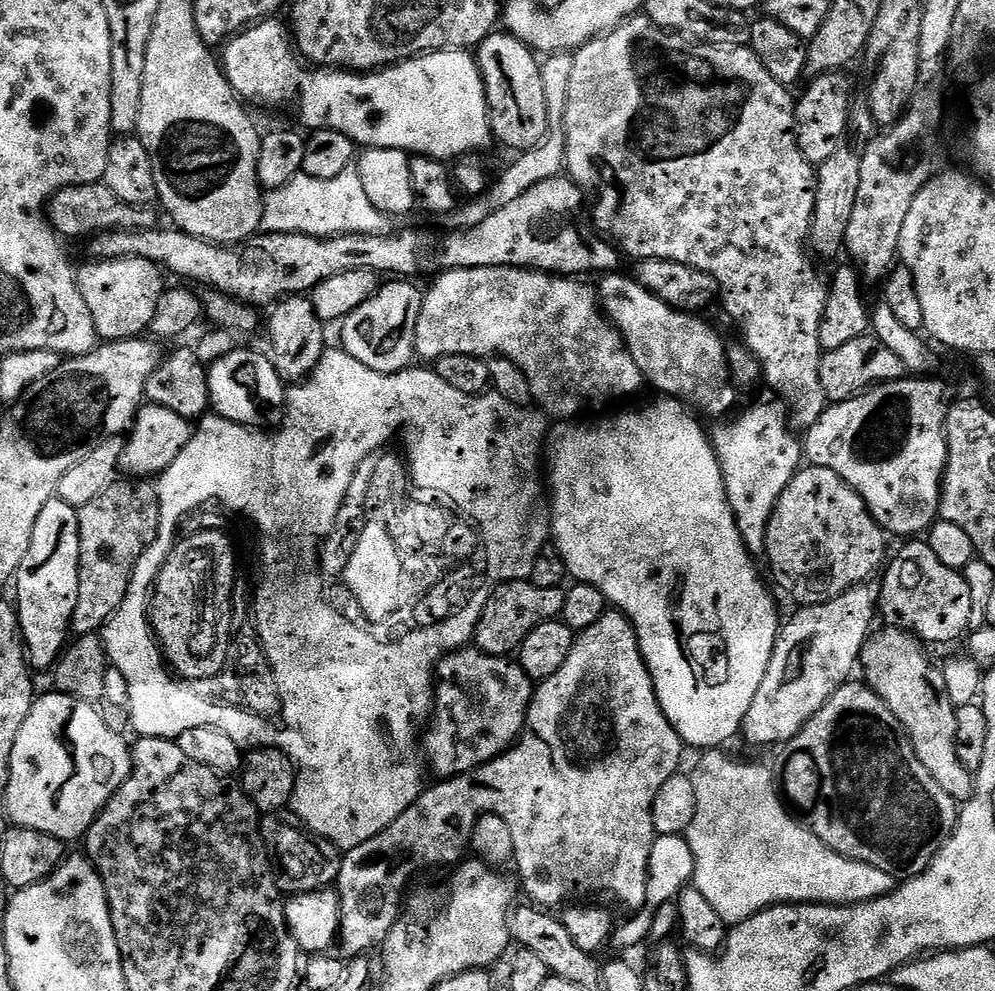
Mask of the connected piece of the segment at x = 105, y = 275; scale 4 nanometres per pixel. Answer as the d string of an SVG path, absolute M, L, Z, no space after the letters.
M133 256L121 260L96 260L91 263L77 267L75 273L82 302L86 302L90 318L94 318L97 337L104 342L143 337L151 329L158 302L166 290L165 273L160 265L146 258Z

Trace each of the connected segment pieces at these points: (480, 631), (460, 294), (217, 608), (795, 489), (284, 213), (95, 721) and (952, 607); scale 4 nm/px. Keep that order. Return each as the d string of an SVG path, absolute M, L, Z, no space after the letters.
M531 579L505 580L496 585L488 595L486 606L478 618L475 647L491 656L511 657L520 643L538 626L557 619L564 605L563 587L534 586Z
M490 266L489 268L463 268L462 270L450 270L441 272L439 276L431 281L432 284L423 293L424 301L422 310L418 314L418 326L416 327L416 356L419 359L435 362L450 354L470 354L471 356L482 356L485 358L503 358L514 362L526 374L530 382L533 401L549 417L557 416L555 419L560 422L568 422L579 412L584 412L587 408L596 408L599 404L608 404L611 400L624 400L627 396L632 396L640 387L645 387L646 381L644 374L638 370L634 358L624 347L624 341L620 338L620 331L612 325L611 320L604 314L600 306L598 292L580 278L565 278L555 274L541 272L530 268L507 268L506 266Z
M196 532L182 540L173 547L156 579L150 601L150 624L171 671L185 681L199 682L216 676L224 668L228 646L234 636L232 587L236 584L236 552L232 549L231 538L224 532Z
M804 466L797 472L790 486L782 490L782 498L778 498L768 523L764 546L777 586L786 595L793 596L797 605L807 606L825 604L828 600L838 598L838 594L871 581L875 577L872 575L881 571L886 560L884 539L886 533L870 514L866 502L842 478L838 478L834 470Z
M355 167L346 169L338 178L310 178L303 174L295 176L286 186L273 188L264 198L264 217L260 223L264 232L297 232L303 236L347 236L350 232L361 232L367 236L378 236L390 224L389 217L372 205L370 198L366 198L366 190L362 190L362 178Z
M49 690L45 696L37 695L35 697L30 714L26 718L26 722L22 726L22 730L18 730L18 738L14 738L14 750L10 754L10 778L8 779L8 789L2 797L2 804L8 807L6 813L7 819L11 821L17 828L29 828L30 830L42 830L51 836L57 836L60 840L71 842L71 840L79 841L81 837L87 833L88 828L96 821L96 815L100 813L106 806L106 802L114 793L120 789L122 782L126 782L126 778L132 769L132 749L129 741L124 741L114 729L108 728L108 724L104 721L104 716L99 712L96 704L85 704L78 698L67 696L55 690Z
M923 539L905 544L908 545L883 569L879 615L882 620L884 616L885 625L910 632L925 645L952 644L970 629L970 586L966 586L963 571L946 566Z

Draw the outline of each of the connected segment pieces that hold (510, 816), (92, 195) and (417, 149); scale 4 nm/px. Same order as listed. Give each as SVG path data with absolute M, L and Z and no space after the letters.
M609 610L604 613L602 618L598 618L598 622L594 622L594 626L590 626L587 628L585 632L579 633L573 639L572 649L570 650L570 658L566 658L566 662L562 664L562 670L558 670L558 674L554 674L550 678L546 678L545 680L539 681L535 685L532 701L530 702L530 706L528 707L528 717L526 718L526 722L524 723L524 730L520 733L519 740L516 741L515 744L512 745L511 748L508 749L507 752L504 752L500 756L495 756L493 760L490 762L486 762L481 766L481 768L476 768L473 772L464 772L460 776L450 776L444 779L441 779L440 784L436 784L431 788L431 786L425 787L423 791L420 793L420 797L416 799L402 814L398 814L398 818L394 818L394 822L390 822L390 826L386 826L386 830L382 830L378 834L374 834L374 838L370 838L366 842L362 842L362 846L354 846L353 848L347 849L343 853L342 859L340 861L340 877L336 880L335 887L338 889L340 893L340 934L338 937L338 948L341 953L345 957L348 958L360 958L365 954L364 952L368 952L371 950L379 949L380 945L384 943L384 939L386 938L386 934L390 934L390 930L394 926L394 922L399 918L400 913L402 911L402 905L406 900L406 893L409 891L408 883L411 882L412 879L415 878L419 872L424 872L427 868L440 868L443 864L449 864L449 866L455 866L461 861L465 859L466 853L469 851L470 845L472 843L472 831L474 830L474 826L478 822L478 818L480 816L485 816L486 814L490 814L493 812L495 816L498 818L502 818L506 822L506 826L510 826L510 834L514 834L514 850L516 851L516 855L514 857L515 867L520 867L520 872L524 875L524 884L522 880L522 888L528 891L527 899L531 901L533 905L543 906L548 910L556 910L561 906L567 905L569 902L575 901L572 900L575 896L584 896L580 898L588 898L592 896L609 896L612 900L617 900L620 904L625 904L626 907L632 908L631 910L640 910L645 907L648 903L648 899L646 898L646 878L648 877L648 867L650 866L650 850L654 846L654 842L657 838L656 827L654 826L654 822L652 821L652 807L654 806L654 798L658 798L658 790L662 790L662 786L666 786L666 782L668 779L674 775L677 775L681 771L680 768L680 755L686 752L686 745L683 740L680 739L678 733L676 733L676 728L671 722L666 718L666 714L662 710L662 706L658 702L658 694L654 690L654 682L652 681L652 675L648 673L648 667L646 666L646 662L644 661L644 656L640 653L640 643L638 642L638 638L636 637L636 632L632 628L632 623L628 621L622 612L617 612L615 610Z
M71 184L68 188L59 188L46 209L48 222L57 236L85 236L91 238L102 232L113 230L152 230L157 227L156 216L148 206L137 206L122 202L106 187L98 184Z
M276 18L262 20L259 24L253 24L245 28L243 32L231 37L223 45L222 51L224 51L224 56L222 52L222 67L224 74L227 76L232 89L236 91L237 96L249 105L265 104L268 108L280 108L283 104L296 103L296 108L300 111L300 120L308 127L308 130L318 128L338 130L342 134L346 134L346 138L350 138L357 146L363 146L364 148L393 148L394 150L402 150L403 152L418 156L429 156L432 160L441 162L455 162L462 156L483 153L483 148L488 148L491 144L494 144L492 127L490 126L490 118L488 117L488 103L486 102L484 79L480 73L479 66L476 64L476 57L471 51L445 50L442 52L427 52L425 56L415 56L413 60L404 60L401 64L391 64L389 68L381 68L375 72L350 72L319 66L311 68L306 66L300 53L296 51L296 45L292 39L289 25L287 23L279 24L278 21L279 19Z

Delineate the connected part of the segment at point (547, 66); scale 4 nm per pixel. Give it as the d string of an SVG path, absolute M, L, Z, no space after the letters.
M567 51L549 55L541 63L540 73L542 74L542 82L546 90L548 135L544 137L544 140L537 148L532 148L529 152L519 153L515 157L517 160L497 180L495 177L494 183L483 189L482 194L477 195L474 202L468 202L465 208L464 205L457 207L456 211L451 213L450 216L450 221L452 220L451 227L453 229L478 226L478 222L490 218L490 214L494 214L502 206L506 206L506 202L518 198L521 194L526 194L526 190L530 190L530 186L538 186L538 182L546 182L550 178L559 176L565 171L566 138L564 137L564 129L561 127L561 124L566 114L566 98L570 90L570 74L573 71L574 55L569 54Z

